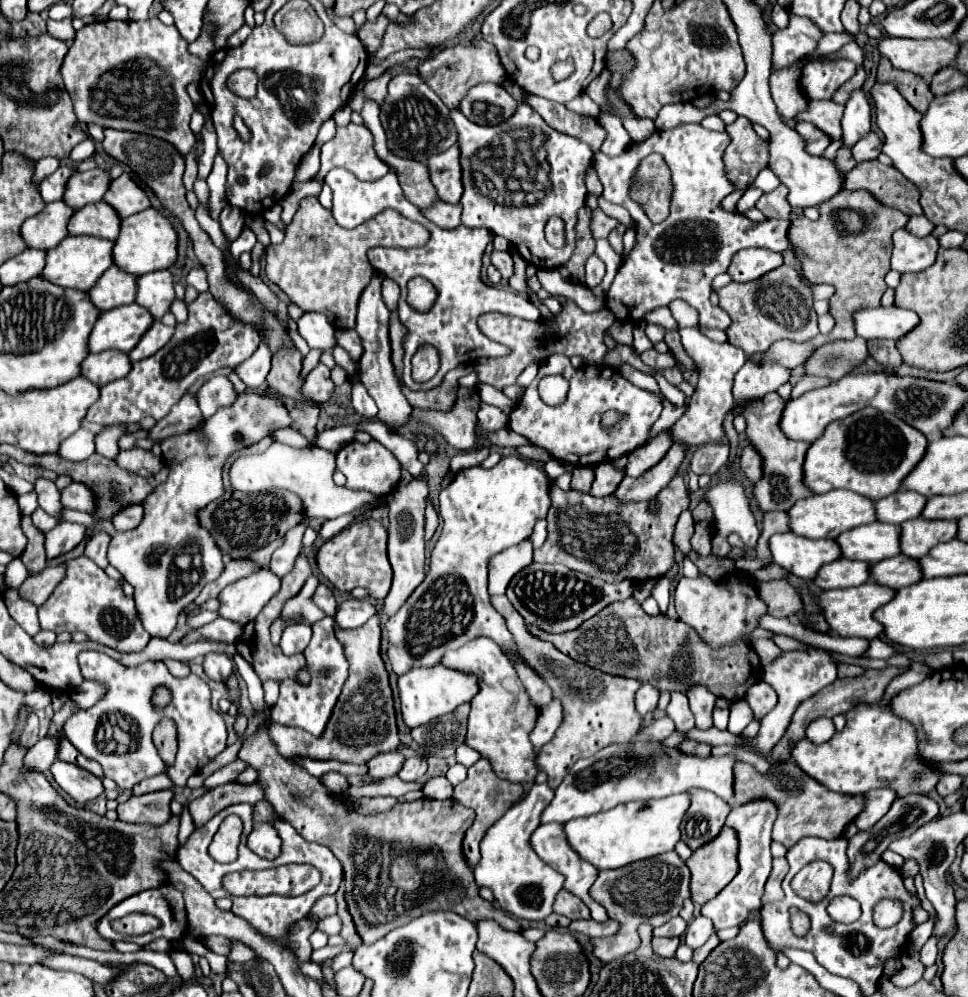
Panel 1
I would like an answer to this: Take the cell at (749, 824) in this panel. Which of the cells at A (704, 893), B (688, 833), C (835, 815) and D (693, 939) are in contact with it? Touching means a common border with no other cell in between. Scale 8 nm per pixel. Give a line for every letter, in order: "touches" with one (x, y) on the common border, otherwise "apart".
A: touches (736, 862)
B: touches (727, 816)
C: touches (763, 799)
D: touches (710, 918)

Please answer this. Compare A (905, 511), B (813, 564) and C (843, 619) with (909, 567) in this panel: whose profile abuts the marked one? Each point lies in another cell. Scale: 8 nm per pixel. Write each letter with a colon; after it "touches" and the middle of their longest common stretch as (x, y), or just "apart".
A: apart
B: apart
C: touches (884, 585)

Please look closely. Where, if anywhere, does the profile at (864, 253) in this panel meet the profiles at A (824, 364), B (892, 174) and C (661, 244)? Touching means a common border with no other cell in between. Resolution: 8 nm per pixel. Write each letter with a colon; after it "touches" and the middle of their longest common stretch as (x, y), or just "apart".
A: touches (828, 341)
B: touches (878, 199)
C: touches (789, 239)

